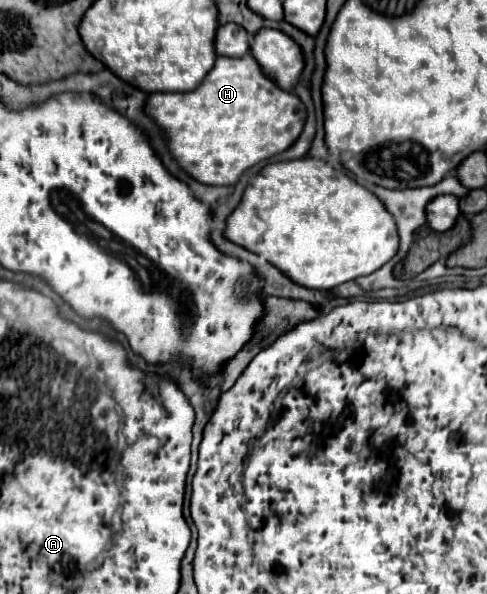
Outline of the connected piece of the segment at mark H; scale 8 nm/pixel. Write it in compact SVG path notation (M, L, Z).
M218 56L214 68L208 72L208 76L196 90L182 94L178 92L148 94L144 112L162 128L168 140L168 150L172 158L178 162L178 166L194 180L212 186L236 184L246 168L288 148L296 140L296 136L300 136L306 116L298 96L294 96L292 92L284 92L274 82L270 82L262 74L260 66L254 62L252 56L244 58Z

